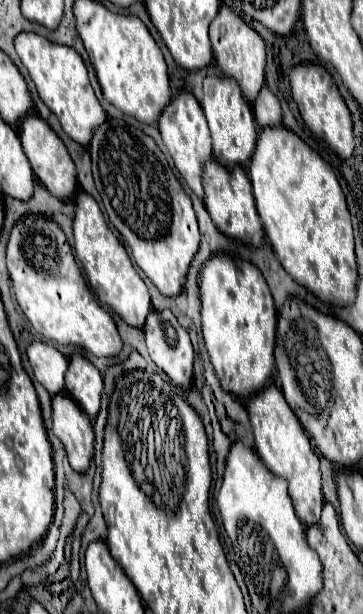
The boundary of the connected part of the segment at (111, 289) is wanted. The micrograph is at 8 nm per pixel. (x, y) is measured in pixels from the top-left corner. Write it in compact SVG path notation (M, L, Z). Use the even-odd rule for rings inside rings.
M78 192L78 196L76 196L74 250L76 250L78 260L84 266L88 282L90 282L92 290L96 292L98 300L102 304L108 304L126 324L142 328L144 322L146 322L148 312L152 310L148 288L146 288L144 280L138 276L136 268L132 266L122 242L108 228L96 200L86 192Z

